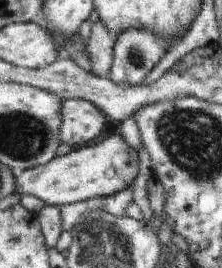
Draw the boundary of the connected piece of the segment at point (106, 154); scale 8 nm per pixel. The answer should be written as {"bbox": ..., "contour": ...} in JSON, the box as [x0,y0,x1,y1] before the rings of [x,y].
{"bbox":[16,133,141,207],"contour":[[[114,133],[96,145],[81,146],[64,156],[56,156],[48,165],[24,171],[20,177],[16,176],[16,191],[22,195],[34,195],[45,204],[58,207],[98,197],[107,198],[132,187],[141,164],[136,149],[128,145],[120,133]]]}

